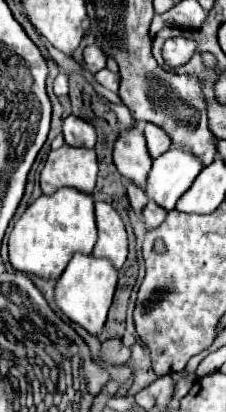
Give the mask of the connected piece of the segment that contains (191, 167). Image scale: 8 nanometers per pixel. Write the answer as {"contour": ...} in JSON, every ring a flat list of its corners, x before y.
{"contour":[[170,148,154,160,146,194,162,208,174,210,176,200,192,186,202,168,202,160,192,152]]}

